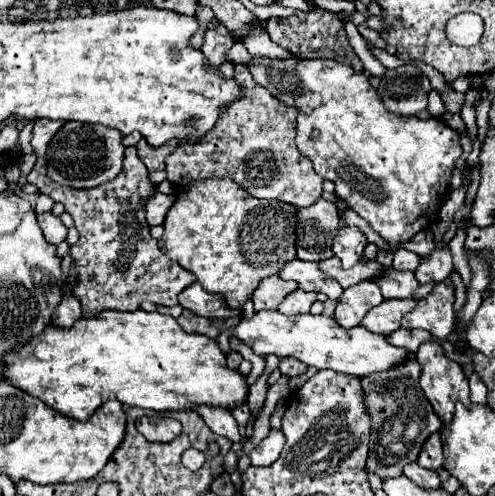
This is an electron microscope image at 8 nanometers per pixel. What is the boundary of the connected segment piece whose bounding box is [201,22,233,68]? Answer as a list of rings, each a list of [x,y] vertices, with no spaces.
[[[217,22],[217,28],[211,28],[205,32],[205,40],[201,46],[201,52],[205,52],[207,60],[217,68],[225,58],[225,52],[233,46],[233,40],[229,36],[229,30]]]

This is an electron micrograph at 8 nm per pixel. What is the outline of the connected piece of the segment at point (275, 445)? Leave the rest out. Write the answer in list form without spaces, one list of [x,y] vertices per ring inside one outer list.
[[[271,430],[269,436],[265,440],[261,440],[261,444],[257,448],[253,448],[249,452],[251,464],[253,466],[269,466],[277,460],[277,456],[281,454],[285,444],[285,436],[281,430]]]

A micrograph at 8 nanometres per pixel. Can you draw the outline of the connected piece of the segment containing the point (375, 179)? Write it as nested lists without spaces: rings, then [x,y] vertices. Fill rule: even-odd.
[[[253,56],[247,68],[253,80],[267,88],[273,98],[299,110],[297,146],[311,158],[317,174],[335,182],[335,194],[343,198],[363,220],[367,220],[381,238],[385,238],[391,246],[399,246],[435,220],[441,202],[437,196],[443,198],[447,194],[455,162],[463,154],[457,132],[453,132],[441,118],[431,116],[421,120],[417,116],[399,116],[389,112],[365,74],[329,58],[275,60],[267,56]],[[313,130],[319,130],[315,138],[311,138]]]

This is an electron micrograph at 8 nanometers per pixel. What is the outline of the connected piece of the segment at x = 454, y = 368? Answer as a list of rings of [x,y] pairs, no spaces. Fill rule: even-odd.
[[[427,340],[425,344],[421,344],[417,354],[415,354],[415,358],[421,364],[421,376],[419,376],[421,390],[425,392],[427,400],[431,402],[433,410],[443,420],[443,424],[449,424],[451,418],[453,418],[455,402],[463,402],[465,406],[471,406],[471,402],[469,402],[469,384],[467,384],[467,376],[465,376],[463,368],[457,362],[449,360],[443,354],[441,344],[437,344],[435,340]]]

